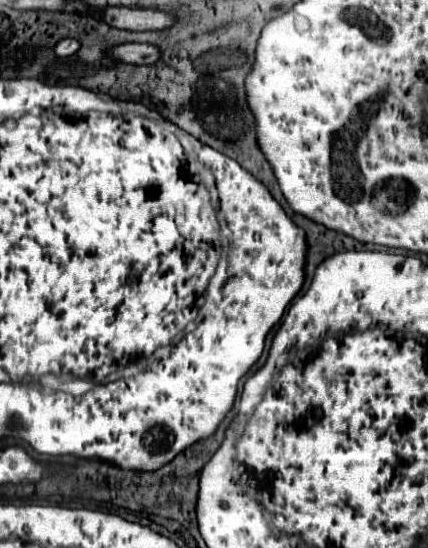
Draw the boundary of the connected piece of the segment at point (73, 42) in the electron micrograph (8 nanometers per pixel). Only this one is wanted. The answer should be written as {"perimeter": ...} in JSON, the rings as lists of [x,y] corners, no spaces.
{"perimeter":[[[63,39],[57,43],[55,47],[55,53],[59,53],[61,57],[67,57],[67,55],[73,55],[79,51],[79,41],[77,39]]]}

